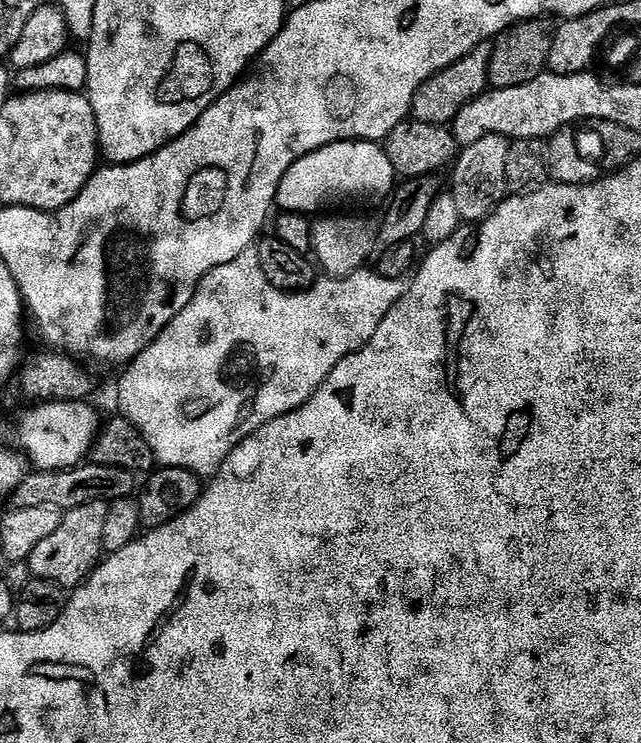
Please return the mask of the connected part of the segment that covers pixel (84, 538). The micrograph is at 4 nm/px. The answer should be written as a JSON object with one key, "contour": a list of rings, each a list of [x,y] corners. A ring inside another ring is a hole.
{"contour":[[[102,500],[86,502],[86,506],[78,506],[65,512],[58,530],[50,534],[39,546],[34,546],[34,554],[27,561],[31,575],[38,580],[57,584],[65,590],[75,590],[87,580],[88,575],[96,569],[105,555],[102,546],[102,529],[106,523],[108,504]]]}

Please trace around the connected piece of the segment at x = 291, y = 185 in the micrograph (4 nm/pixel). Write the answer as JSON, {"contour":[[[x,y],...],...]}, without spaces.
{"contour":[[[339,140],[298,158],[294,166],[286,170],[276,191],[276,204],[286,212],[313,214],[323,204],[331,200],[344,200],[347,196],[352,200],[359,196],[387,197],[397,184],[394,166],[390,166],[390,158],[379,143],[371,140]]]}

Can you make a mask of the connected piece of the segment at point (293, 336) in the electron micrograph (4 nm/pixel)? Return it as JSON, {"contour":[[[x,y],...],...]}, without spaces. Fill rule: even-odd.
{"contour":[[[255,247],[248,248],[242,254],[238,254],[234,262],[226,262],[226,266],[218,266],[210,270],[210,274],[206,274],[200,285],[196,287],[194,298],[190,298],[186,310],[182,310],[182,314],[178,314],[178,318],[174,318],[174,322],[170,322],[170,326],[166,326],[162,334],[154,338],[151,346],[137,354],[132,363],[123,369],[124,377],[120,380],[121,409],[119,408],[119,411],[124,419],[138,429],[142,438],[146,438],[150,450],[154,450],[157,465],[190,470],[198,477],[211,478],[216,475],[224,459],[243,440],[250,438],[250,434],[254,434],[274,418],[282,418],[301,408],[320,389],[322,382],[326,382],[326,378],[332,373],[334,366],[338,366],[338,362],[342,362],[359,348],[365,348],[374,338],[378,326],[382,326],[382,318],[390,314],[393,303],[406,294],[408,286],[407,279],[383,280],[374,270],[361,270],[349,276],[317,279],[316,283],[305,292],[283,292],[272,285],[266,278],[266,274],[262,274],[259,251]]]}

